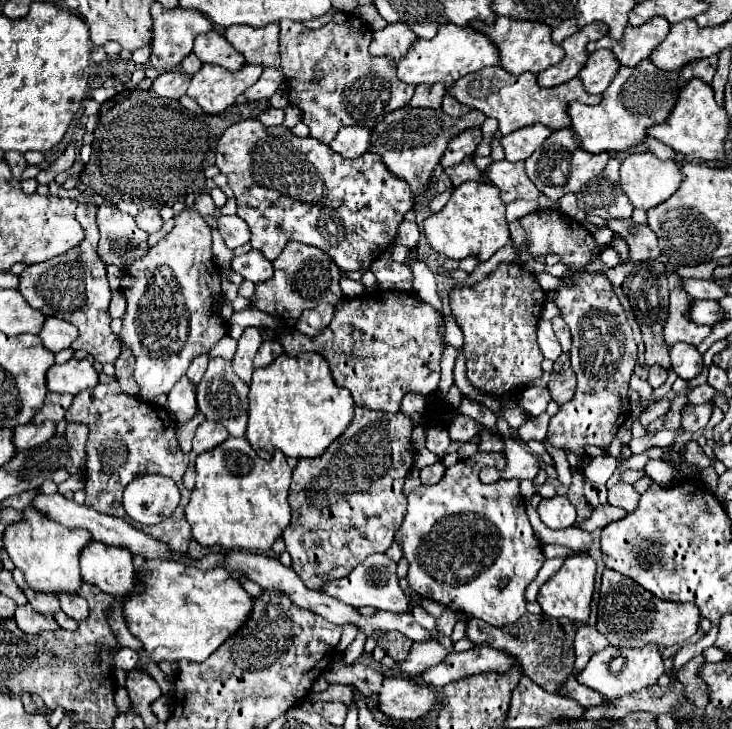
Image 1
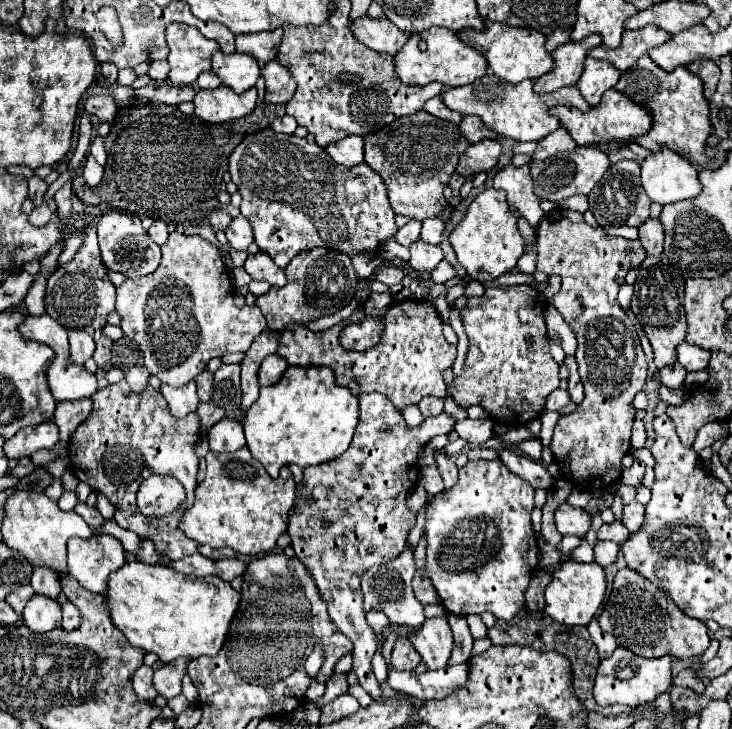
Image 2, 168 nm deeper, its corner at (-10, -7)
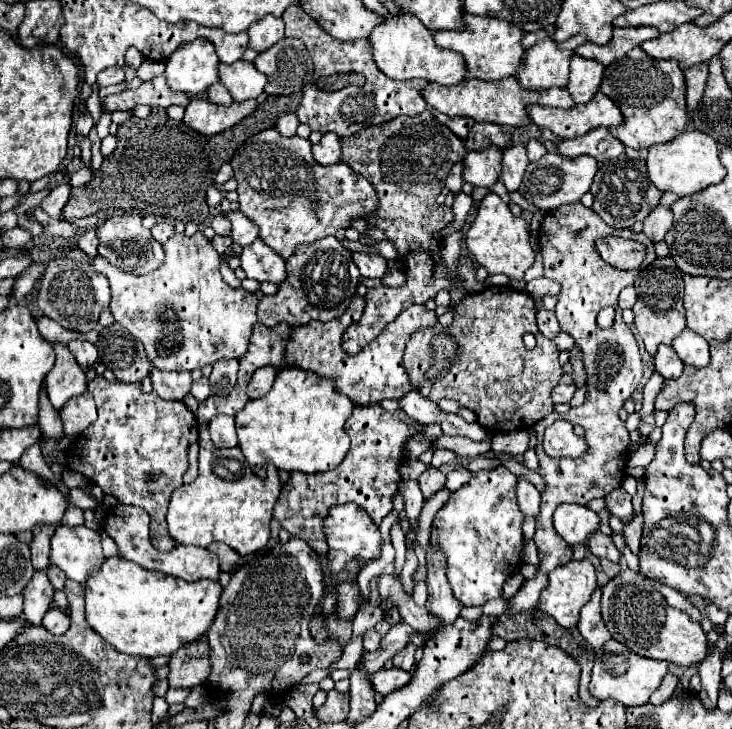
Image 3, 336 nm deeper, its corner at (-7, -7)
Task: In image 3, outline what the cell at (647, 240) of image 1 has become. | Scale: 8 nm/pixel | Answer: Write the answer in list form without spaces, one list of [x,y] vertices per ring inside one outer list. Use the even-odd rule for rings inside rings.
[[[656,206],[646,218],[644,218],[644,234],[652,242],[664,240],[666,232],[672,228],[672,212],[666,206]]]

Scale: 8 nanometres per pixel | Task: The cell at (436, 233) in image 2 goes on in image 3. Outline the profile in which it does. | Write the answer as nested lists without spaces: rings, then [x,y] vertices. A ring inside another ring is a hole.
[[[458,192],[458,194],[456,194],[456,200],[454,200],[454,206],[452,206],[452,210],[454,210],[454,220],[452,220],[452,224],[448,224],[448,228],[446,228],[444,232],[440,232],[440,238],[446,238],[446,236],[462,230],[470,206],[472,206],[472,196],[466,196],[464,192]]]

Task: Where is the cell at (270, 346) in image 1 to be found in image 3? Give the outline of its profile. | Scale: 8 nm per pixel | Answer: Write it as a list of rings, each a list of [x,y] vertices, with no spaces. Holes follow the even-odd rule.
[[[264,366],[264,368],[258,368],[254,374],[252,374],[252,380],[248,384],[248,396],[250,398],[260,398],[264,396],[266,392],[270,392],[272,384],[274,384],[274,378],[276,378],[276,368],[272,366]]]

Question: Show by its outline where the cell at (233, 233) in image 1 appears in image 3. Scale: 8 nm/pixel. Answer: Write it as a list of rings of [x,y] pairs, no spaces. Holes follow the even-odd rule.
[[[230,212],[226,214],[232,222],[232,232],[230,232],[230,238],[234,244],[240,244],[240,246],[248,246],[252,244],[256,238],[258,238],[258,228],[242,214],[242,212]]]

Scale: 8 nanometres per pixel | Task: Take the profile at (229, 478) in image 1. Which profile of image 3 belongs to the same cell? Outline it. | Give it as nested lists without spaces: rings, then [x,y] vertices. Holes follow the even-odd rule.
[[[200,430],[200,474],[192,484],[184,484],[182,488],[176,488],[168,506],[166,522],[168,532],[178,544],[192,544],[192,546],[208,546],[210,542],[224,542],[230,548],[234,548],[240,556],[254,554],[262,550],[270,540],[270,520],[272,520],[272,508],[280,496],[282,482],[278,478],[276,468],[270,468],[270,474],[266,480],[260,480],[250,464],[244,460],[244,454],[240,448],[216,448],[212,440],[208,438],[208,432]]]

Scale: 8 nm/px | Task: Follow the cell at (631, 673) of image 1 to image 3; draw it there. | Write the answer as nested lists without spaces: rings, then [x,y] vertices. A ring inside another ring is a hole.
[[[610,640],[600,652],[596,652],[592,682],[590,682],[590,694],[598,700],[608,700],[608,698],[618,700],[626,708],[628,706],[640,706],[640,704],[650,700],[650,694],[660,686],[666,672],[668,672],[668,662],[642,658],[642,656],[630,652],[624,644]]]

